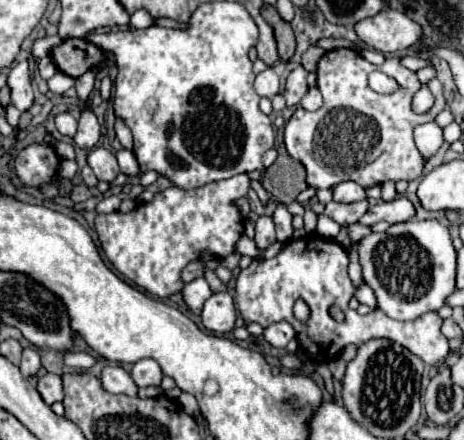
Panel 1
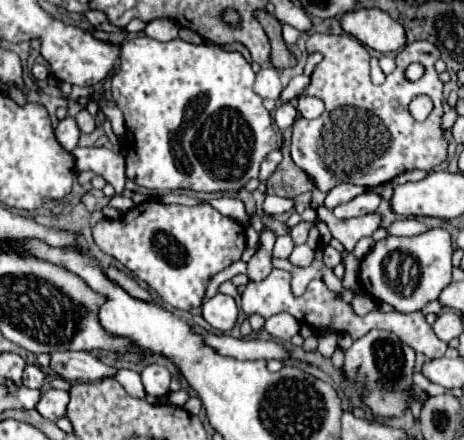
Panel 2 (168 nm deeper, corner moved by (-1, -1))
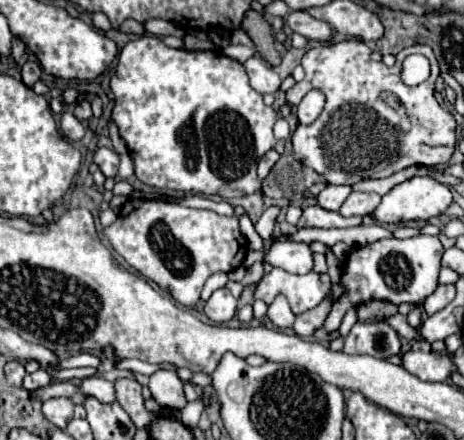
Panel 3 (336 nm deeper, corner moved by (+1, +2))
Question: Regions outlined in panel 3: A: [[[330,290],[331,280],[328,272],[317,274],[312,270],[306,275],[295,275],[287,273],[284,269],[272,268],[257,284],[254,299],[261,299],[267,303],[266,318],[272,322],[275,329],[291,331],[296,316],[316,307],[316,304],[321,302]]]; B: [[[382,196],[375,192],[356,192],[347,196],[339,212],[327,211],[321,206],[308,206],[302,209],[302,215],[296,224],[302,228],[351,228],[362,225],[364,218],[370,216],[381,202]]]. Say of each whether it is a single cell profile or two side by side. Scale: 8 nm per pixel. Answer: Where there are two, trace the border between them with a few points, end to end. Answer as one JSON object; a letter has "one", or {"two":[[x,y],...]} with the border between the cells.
{"A":{"two":[[268,306],[281,293],[286,299],[289,308],[296,315]]},"B":{"two":[[337,212],[344,216],[360,215],[363,218]]}}

